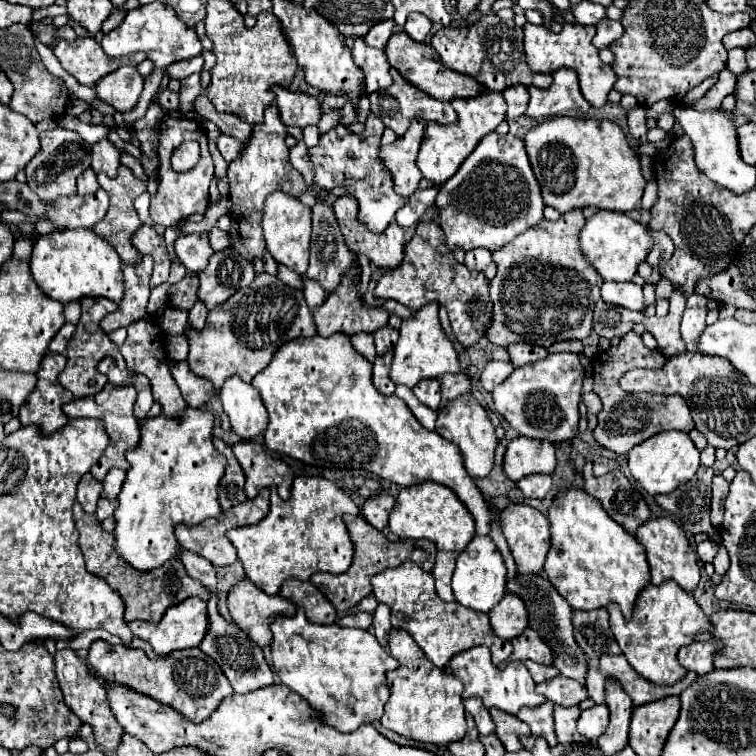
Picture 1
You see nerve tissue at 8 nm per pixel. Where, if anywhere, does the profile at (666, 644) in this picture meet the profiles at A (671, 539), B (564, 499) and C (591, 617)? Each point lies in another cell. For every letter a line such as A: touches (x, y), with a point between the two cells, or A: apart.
A: touches (672, 581)
B: touches (633, 607)
C: touches (612, 632)

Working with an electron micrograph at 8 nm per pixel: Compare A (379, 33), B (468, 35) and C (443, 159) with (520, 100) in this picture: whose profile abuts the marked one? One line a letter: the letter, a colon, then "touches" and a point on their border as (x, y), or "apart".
A: apart
B: touches (514, 86)
C: touches (506, 105)

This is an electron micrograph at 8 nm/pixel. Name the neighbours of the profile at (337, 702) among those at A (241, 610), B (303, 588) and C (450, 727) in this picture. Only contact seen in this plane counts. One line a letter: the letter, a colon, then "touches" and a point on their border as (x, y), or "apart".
A: touches (275, 619)
B: touches (311, 621)
C: touches (385, 681)

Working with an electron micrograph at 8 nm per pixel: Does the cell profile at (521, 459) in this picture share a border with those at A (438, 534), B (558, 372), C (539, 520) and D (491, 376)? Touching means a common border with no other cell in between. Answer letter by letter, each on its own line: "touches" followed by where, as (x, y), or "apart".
A: apart
B: touches (537, 438)
C: apart
D: apart

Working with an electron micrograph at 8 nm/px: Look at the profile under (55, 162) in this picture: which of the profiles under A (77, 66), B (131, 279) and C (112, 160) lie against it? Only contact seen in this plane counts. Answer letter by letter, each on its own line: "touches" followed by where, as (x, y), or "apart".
A: apart
B: apart
C: touches (91, 155)

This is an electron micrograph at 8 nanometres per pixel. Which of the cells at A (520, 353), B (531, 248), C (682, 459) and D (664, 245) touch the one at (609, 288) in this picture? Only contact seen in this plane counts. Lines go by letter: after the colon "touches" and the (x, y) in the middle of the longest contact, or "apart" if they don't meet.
A: apart
B: touches (599, 290)
C: apart
D: apart

